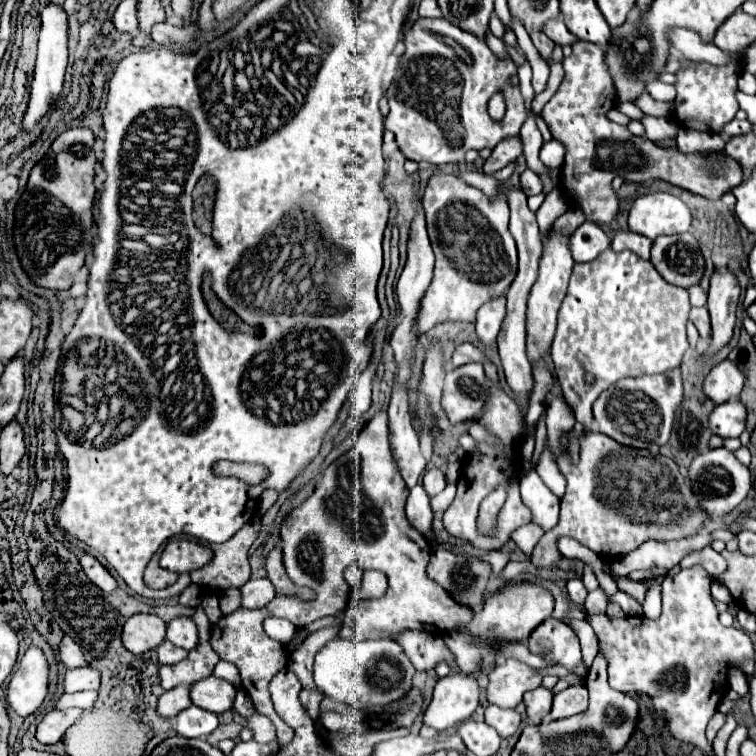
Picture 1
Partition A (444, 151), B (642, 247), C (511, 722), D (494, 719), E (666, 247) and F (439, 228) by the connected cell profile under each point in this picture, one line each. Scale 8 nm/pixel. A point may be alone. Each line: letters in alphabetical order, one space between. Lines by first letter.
A
B
C D
E
F

